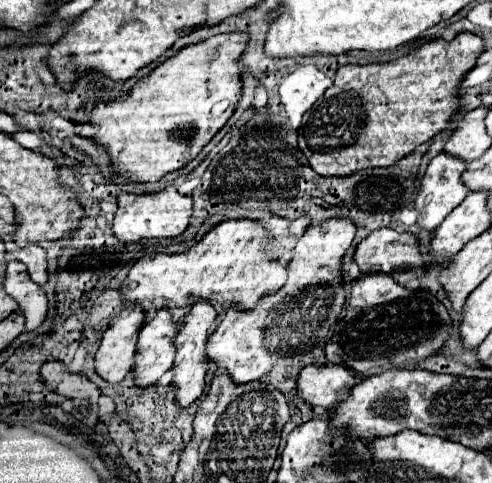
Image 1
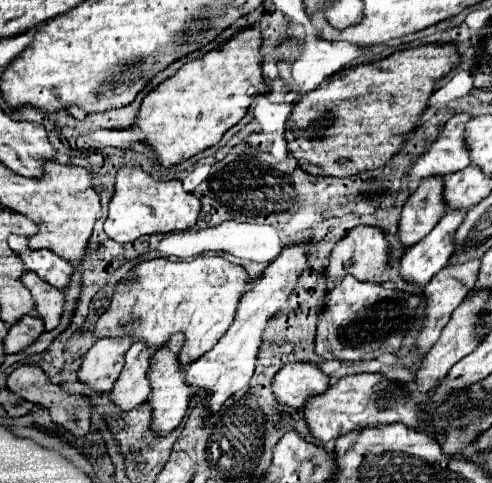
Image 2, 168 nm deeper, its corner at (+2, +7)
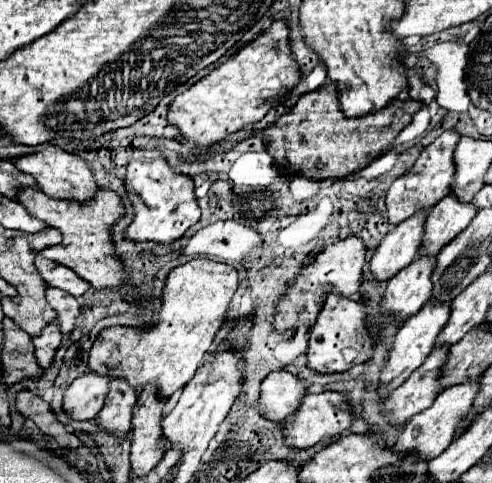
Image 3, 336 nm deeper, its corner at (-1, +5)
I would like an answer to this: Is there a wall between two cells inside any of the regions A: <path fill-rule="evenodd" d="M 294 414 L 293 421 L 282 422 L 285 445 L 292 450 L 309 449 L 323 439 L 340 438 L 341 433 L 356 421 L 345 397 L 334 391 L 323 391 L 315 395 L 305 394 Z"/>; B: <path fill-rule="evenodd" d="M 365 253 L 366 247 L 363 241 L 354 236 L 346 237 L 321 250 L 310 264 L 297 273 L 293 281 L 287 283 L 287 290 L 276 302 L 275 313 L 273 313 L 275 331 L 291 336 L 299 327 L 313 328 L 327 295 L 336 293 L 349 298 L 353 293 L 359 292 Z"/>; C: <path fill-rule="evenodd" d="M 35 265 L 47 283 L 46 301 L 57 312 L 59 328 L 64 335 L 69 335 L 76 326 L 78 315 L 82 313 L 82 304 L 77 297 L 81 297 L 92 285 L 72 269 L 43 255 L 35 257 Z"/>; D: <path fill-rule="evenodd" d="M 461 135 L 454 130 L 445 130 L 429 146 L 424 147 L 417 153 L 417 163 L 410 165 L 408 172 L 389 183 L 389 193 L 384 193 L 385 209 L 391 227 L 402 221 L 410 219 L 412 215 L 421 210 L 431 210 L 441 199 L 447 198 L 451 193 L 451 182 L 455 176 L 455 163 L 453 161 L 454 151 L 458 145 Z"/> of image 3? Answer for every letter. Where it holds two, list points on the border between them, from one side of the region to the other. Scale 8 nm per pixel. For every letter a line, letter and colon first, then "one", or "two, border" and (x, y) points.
A: one
B: one
C: two, border (48, 286), (55, 286), (76, 298)
D: one

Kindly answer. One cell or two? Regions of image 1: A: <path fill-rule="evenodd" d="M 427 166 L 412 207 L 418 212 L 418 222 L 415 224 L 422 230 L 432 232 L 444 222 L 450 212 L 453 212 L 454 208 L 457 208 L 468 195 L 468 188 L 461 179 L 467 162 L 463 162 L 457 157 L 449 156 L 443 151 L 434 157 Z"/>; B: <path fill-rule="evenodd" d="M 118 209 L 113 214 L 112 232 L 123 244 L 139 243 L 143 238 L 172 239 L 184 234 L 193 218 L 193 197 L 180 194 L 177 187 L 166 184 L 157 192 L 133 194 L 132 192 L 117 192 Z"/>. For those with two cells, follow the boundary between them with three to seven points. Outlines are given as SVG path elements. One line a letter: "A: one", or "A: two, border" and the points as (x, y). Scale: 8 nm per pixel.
A: one
B: one

